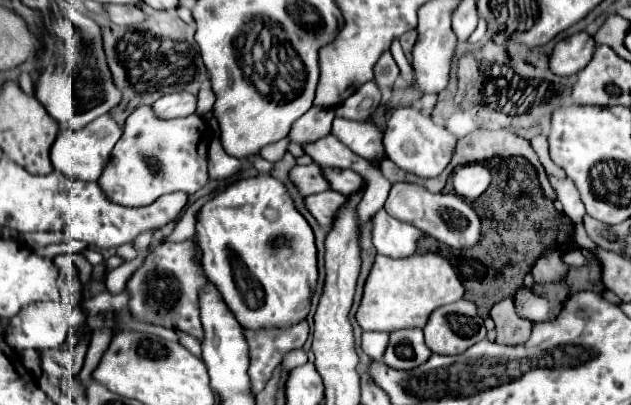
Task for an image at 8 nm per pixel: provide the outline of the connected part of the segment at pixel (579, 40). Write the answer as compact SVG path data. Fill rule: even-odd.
M581 31L563 41L559 41L549 55L549 69L559 77L571 77L591 61L591 53L595 49L595 41L591 35Z

